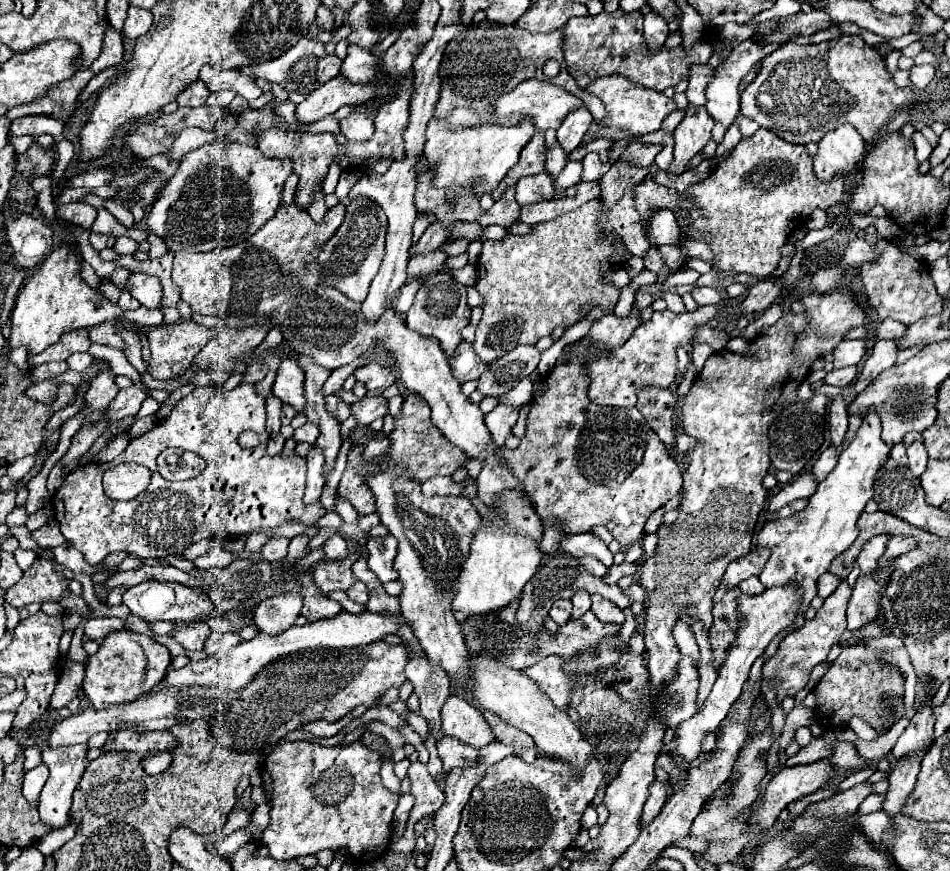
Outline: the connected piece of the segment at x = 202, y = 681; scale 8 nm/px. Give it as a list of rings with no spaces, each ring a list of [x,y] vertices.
[[[363,610],[361,614],[351,614],[351,612],[341,612],[333,618],[327,620],[317,620],[317,622],[309,622],[305,626],[291,626],[289,630],[285,630],[279,636],[269,636],[269,634],[259,634],[253,640],[241,642],[239,646],[235,646],[233,650],[229,650],[229,654],[213,654],[207,660],[199,660],[199,662],[189,662],[185,668],[179,670],[169,670],[169,674],[165,676],[165,680],[151,690],[151,694],[169,688],[169,686],[219,686],[225,690],[241,690],[245,688],[255,674],[261,672],[261,668],[265,668],[269,662],[301,652],[301,650],[315,650],[315,648],[353,648],[353,646],[365,646],[369,642],[377,642],[383,640],[389,634],[395,634],[401,626],[409,624],[405,618],[393,618],[393,616],[381,616],[375,614],[371,610]]]

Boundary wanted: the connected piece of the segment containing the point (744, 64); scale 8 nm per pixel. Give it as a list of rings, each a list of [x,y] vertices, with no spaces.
[[[745,40],[745,42],[737,44],[737,46],[731,50],[729,58],[723,60],[721,66],[715,68],[713,80],[709,82],[709,86],[707,86],[707,90],[705,90],[705,96],[707,96],[705,108],[707,108],[707,112],[711,114],[711,118],[713,118],[715,122],[721,122],[725,128],[729,128],[729,126],[733,124],[733,120],[735,120],[737,114],[739,114],[739,82],[741,82],[741,78],[743,78],[763,56],[767,56],[779,47],[780,45],[777,44],[757,46],[757,44],[753,44],[751,40]]]

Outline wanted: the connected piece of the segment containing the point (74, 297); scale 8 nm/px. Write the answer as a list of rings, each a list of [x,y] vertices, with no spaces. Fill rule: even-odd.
[[[71,242],[59,244],[45,256],[43,262],[39,262],[39,266],[33,270],[31,278],[17,296],[17,304],[11,314],[11,336],[7,340],[9,348],[27,346],[29,352],[37,354],[45,350],[49,344],[55,344],[59,336],[65,332],[93,328],[109,320],[129,320],[135,326],[147,326],[147,328],[159,326],[163,322],[161,308],[147,310],[141,306],[139,310],[125,312],[117,304],[111,304],[97,288],[91,288],[81,280],[79,276],[81,262],[83,256],[77,244]]]

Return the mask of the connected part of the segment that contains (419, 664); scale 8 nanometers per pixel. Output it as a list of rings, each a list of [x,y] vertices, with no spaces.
[[[409,626],[399,630],[397,636],[403,638],[405,646],[413,648],[411,650],[413,660],[409,660],[405,674],[407,674],[407,680],[415,686],[415,694],[419,696],[419,702],[421,702],[419,714],[427,720],[427,726],[429,726],[435,742],[439,742],[443,738],[441,706],[445,704],[445,698],[451,694],[449,676],[445,674],[445,670],[441,670],[441,666],[437,666],[435,662],[429,662],[429,658],[425,658],[425,654],[421,652],[421,644],[417,642],[417,638]]]

